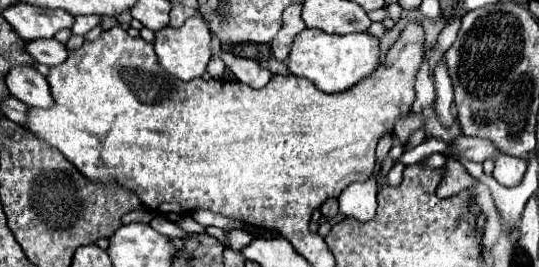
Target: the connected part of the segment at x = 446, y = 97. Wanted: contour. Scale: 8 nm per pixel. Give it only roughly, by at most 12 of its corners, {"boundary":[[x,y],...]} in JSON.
{"boundary":[[444,64],[434,68],[436,118],[444,128],[456,122],[452,82]]}

